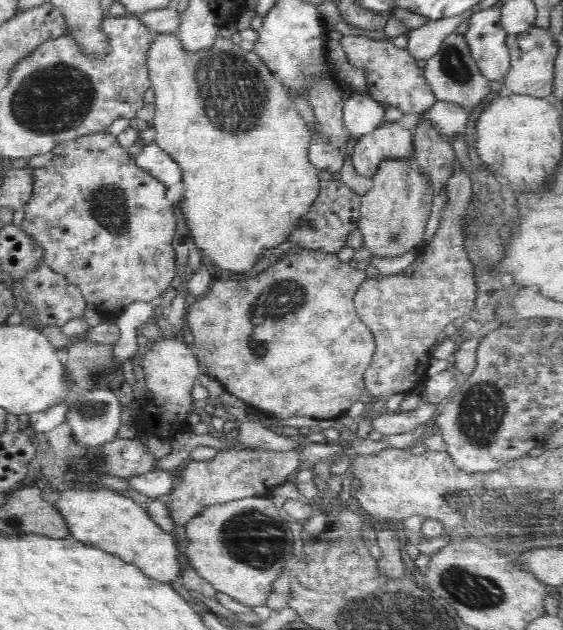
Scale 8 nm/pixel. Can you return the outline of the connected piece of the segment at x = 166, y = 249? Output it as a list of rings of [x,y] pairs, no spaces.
[[[108,132],[93,133],[76,138],[74,141],[67,141],[62,145],[63,152],[55,155],[53,160],[48,162],[44,168],[38,168],[33,172],[34,186],[30,200],[25,204],[24,219],[22,226],[26,226],[26,230],[30,230],[30,234],[34,234],[34,238],[38,238],[38,242],[42,242],[42,250],[46,250],[46,254],[42,256],[42,261],[53,272],[62,274],[67,278],[70,284],[76,285],[82,293],[87,303],[94,304],[95,308],[102,312],[116,312],[127,307],[133,302],[156,302],[169,286],[180,267],[177,263],[176,254],[172,247],[172,238],[176,234],[176,218],[174,217],[174,204],[166,198],[167,187],[159,182],[159,180],[150,175],[148,171],[140,169],[136,165],[135,158],[129,154],[127,148],[123,148],[117,140],[116,136]]]

